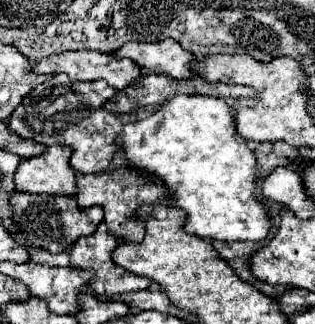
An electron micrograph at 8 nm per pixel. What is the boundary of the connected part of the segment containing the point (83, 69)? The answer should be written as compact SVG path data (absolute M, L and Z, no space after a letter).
M61 52L47 58L41 58L33 64L35 74L59 74L65 72L71 80L105 80L115 90L123 90L129 84L135 84L141 76L139 66L133 60L117 60L105 52Z

